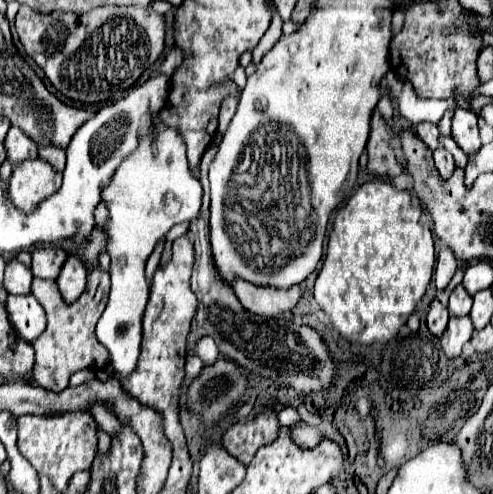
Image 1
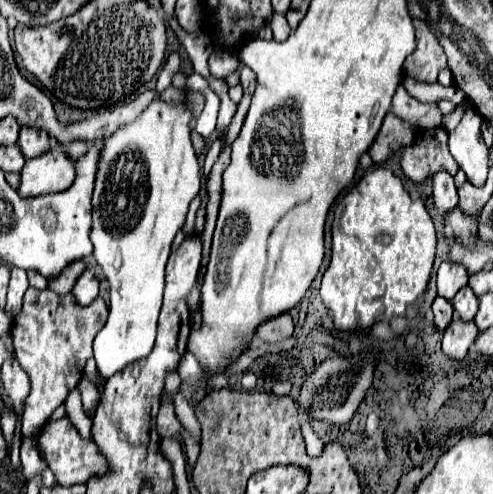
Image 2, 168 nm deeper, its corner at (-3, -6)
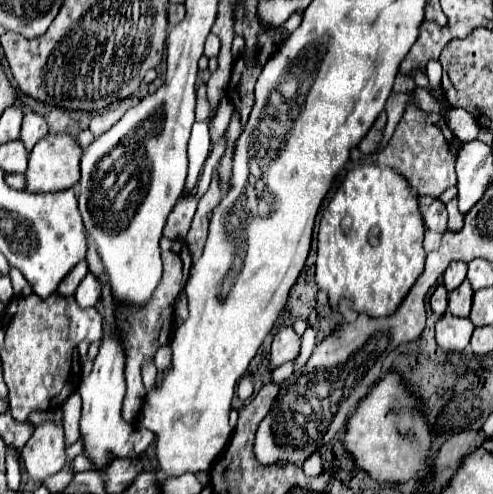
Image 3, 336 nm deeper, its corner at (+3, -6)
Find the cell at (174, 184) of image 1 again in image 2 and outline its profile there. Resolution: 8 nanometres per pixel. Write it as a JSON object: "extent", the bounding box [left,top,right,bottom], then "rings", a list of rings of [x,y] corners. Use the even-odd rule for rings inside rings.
{"extent":[90,99,202,379],"rings":[[[154,99],[136,121],[120,127],[104,143],[92,197],[94,227],[90,239],[94,245],[94,257],[110,283],[110,315],[94,339],[94,359],[106,379],[116,371],[122,371],[128,363],[146,359],[154,347],[156,321],[162,307],[166,257],[172,239],[184,225],[192,199],[200,193],[202,183],[198,157],[190,141],[190,121],[192,113],[186,103],[164,103]],[[118,199],[126,199],[124,209],[118,209]]]}

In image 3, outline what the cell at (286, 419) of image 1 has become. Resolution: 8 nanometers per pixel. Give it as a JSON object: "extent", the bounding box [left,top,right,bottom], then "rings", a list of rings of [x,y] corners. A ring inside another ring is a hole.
{"extent":[302,451,322,477],"rings":[[[316,451],[314,455],[310,455],[310,457],[304,461],[302,469],[304,469],[304,473],[306,473],[308,477],[316,477],[316,475],[322,473],[322,463],[320,463],[320,455],[318,455],[318,451]]]}

